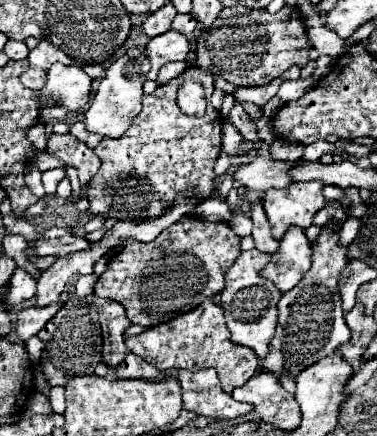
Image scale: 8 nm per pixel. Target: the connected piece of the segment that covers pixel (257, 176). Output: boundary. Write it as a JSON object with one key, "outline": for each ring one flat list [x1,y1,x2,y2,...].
{"outline":[[259,155,251,163,241,165,235,173,233,179,239,181,245,189,265,193,271,187,287,187,291,179,287,179,287,171,293,163,287,161,275,161,269,155]]}

